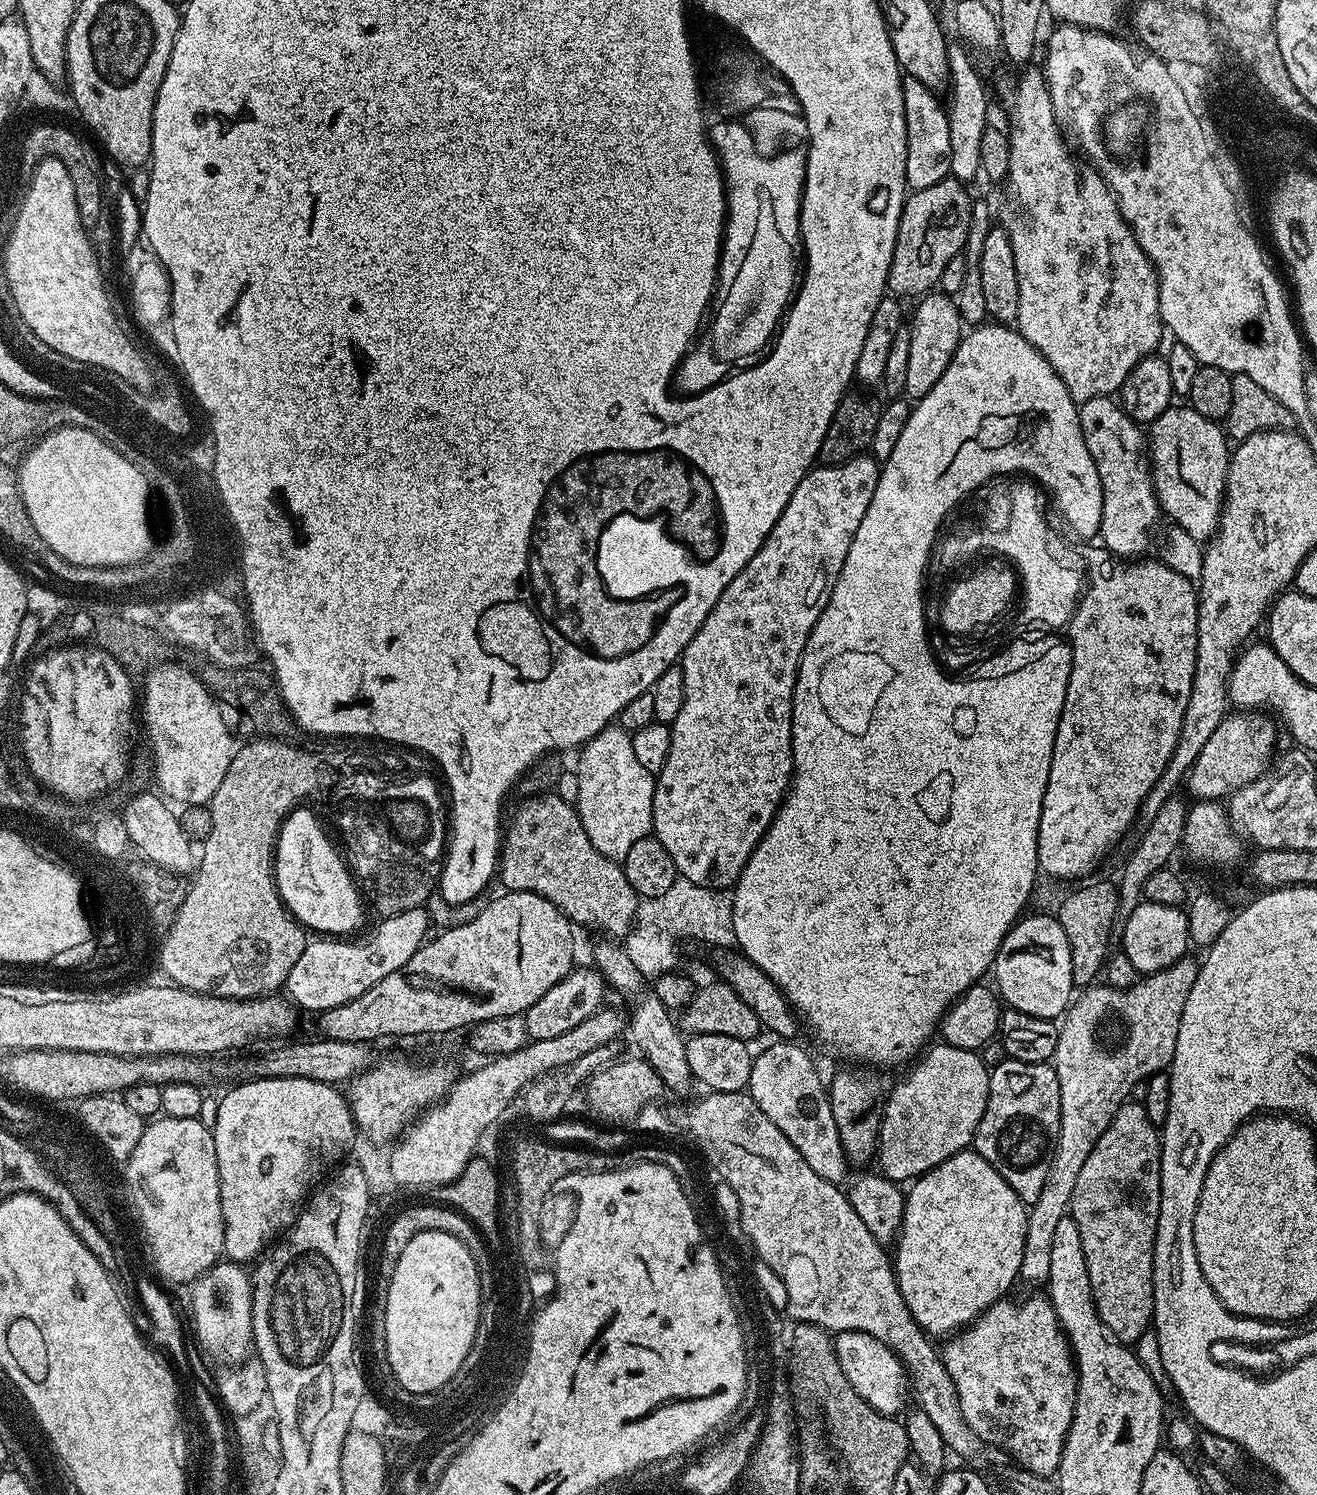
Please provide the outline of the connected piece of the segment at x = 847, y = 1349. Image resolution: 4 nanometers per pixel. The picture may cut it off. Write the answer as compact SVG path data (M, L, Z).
M841 1332L835 1337L835 1342L842 1374L846 1374L854 1390L878 1412L903 1413L905 1411L904 1395L910 1392L910 1384L906 1379L906 1369L900 1359L885 1344L878 1342L878 1338L874 1338L868 1332Z

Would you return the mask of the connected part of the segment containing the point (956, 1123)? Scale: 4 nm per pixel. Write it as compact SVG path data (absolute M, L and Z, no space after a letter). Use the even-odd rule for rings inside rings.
M943 1042L936 1043L919 1057L915 1065L917 1068L906 1073L883 1101L878 1141L878 1157L880 1156L878 1168L888 1180L911 1182L917 1176L924 1176L931 1168L946 1162L946 1158L971 1149L978 1126L982 1122L982 1114L988 1101L990 1070L982 1062L979 1051L971 1052Z

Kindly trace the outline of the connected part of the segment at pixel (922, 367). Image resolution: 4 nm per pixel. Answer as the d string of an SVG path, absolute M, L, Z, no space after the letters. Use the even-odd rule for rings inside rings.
M933 290L919 297L916 313L911 313L910 327L910 359L906 365L906 386L904 392L913 401L921 400L924 395L942 378L946 366L956 353L956 347L960 344L962 335L962 321L956 301L951 295L945 295L940 290ZM912 395L912 396L911 396Z

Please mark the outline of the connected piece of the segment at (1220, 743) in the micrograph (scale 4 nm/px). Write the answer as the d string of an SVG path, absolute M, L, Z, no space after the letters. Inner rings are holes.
M1236 710L1225 716L1210 742L1202 746L1202 754L1198 754L1187 774L1186 788L1196 795L1197 801L1220 802L1250 782L1259 780L1269 771L1277 751L1276 728L1277 721L1260 710Z

